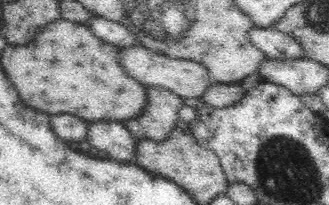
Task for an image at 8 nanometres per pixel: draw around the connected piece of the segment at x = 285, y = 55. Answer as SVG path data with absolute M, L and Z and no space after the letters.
M254 27L247 33L249 41L255 48L264 52L268 58L280 61L294 61L306 59L304 47L299 39L292 35L284 34L272 28Z

